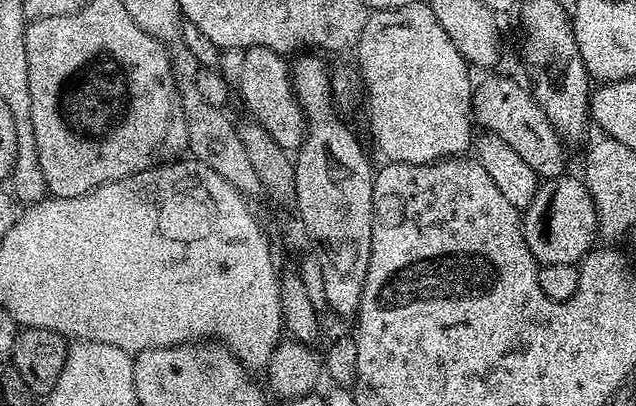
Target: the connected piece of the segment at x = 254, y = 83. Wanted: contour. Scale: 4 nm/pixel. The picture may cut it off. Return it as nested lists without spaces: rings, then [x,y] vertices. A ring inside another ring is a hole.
[[[261,45],[243,50],[242,57],[244,62],[240,65],[240,85],[244,88],[244,101],[252,112],[249,114],[259,125],[266,127],[270,135],[274,135],[274,143],[289,151],[299,150],[300,144],[304,142],[306,118],[292,91],[289,62],[270,47]]]

